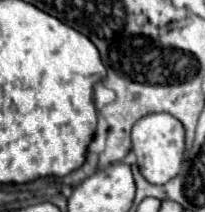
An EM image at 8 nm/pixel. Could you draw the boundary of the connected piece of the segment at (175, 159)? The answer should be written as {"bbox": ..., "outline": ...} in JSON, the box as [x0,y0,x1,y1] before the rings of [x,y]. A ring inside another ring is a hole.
{"bbox":[131,113,185,185],"outline":[[[151,113],[141,117],[131,131],[131,151],[137,157],[137,165],[141,175],[153,183],[153,185],[165,185],[167,181],[171,181],[179,169],[181,169],[181,161],[183,161],[183,151],[185,151],[185,129],[183,125],[169,113]]]}

